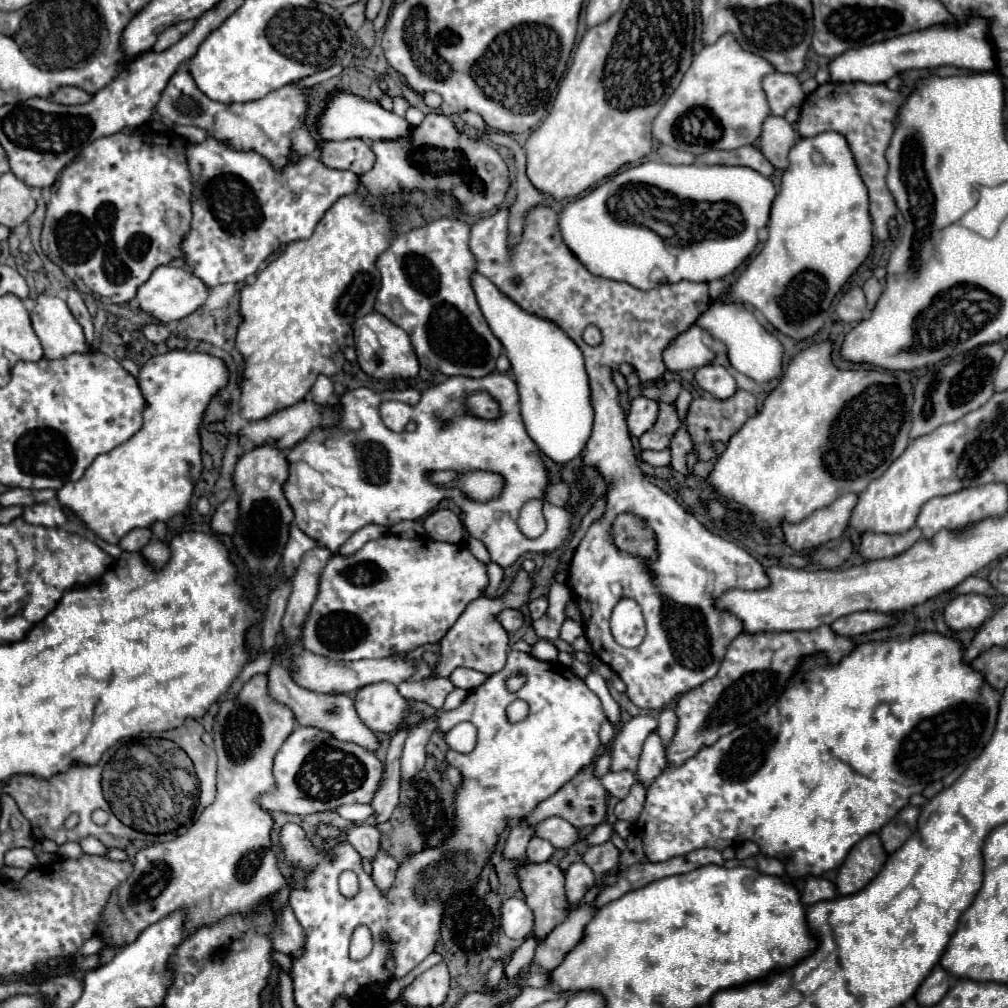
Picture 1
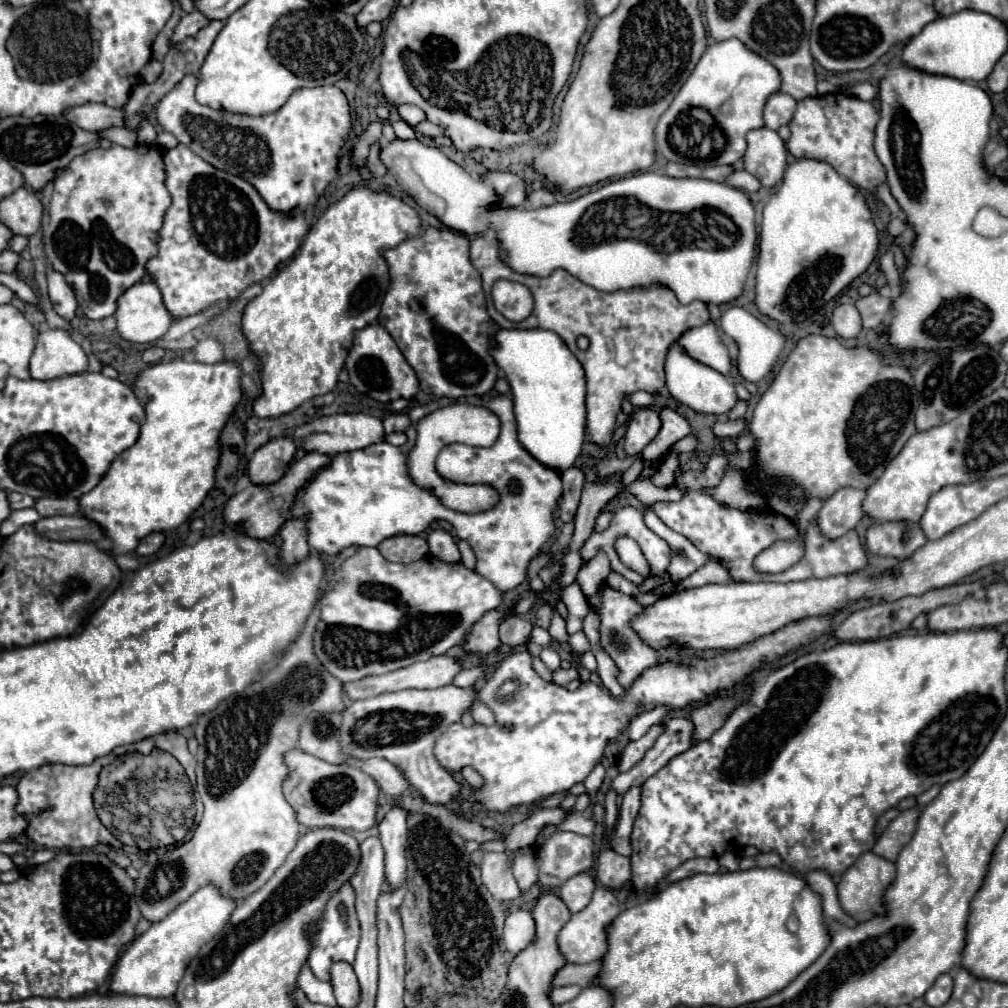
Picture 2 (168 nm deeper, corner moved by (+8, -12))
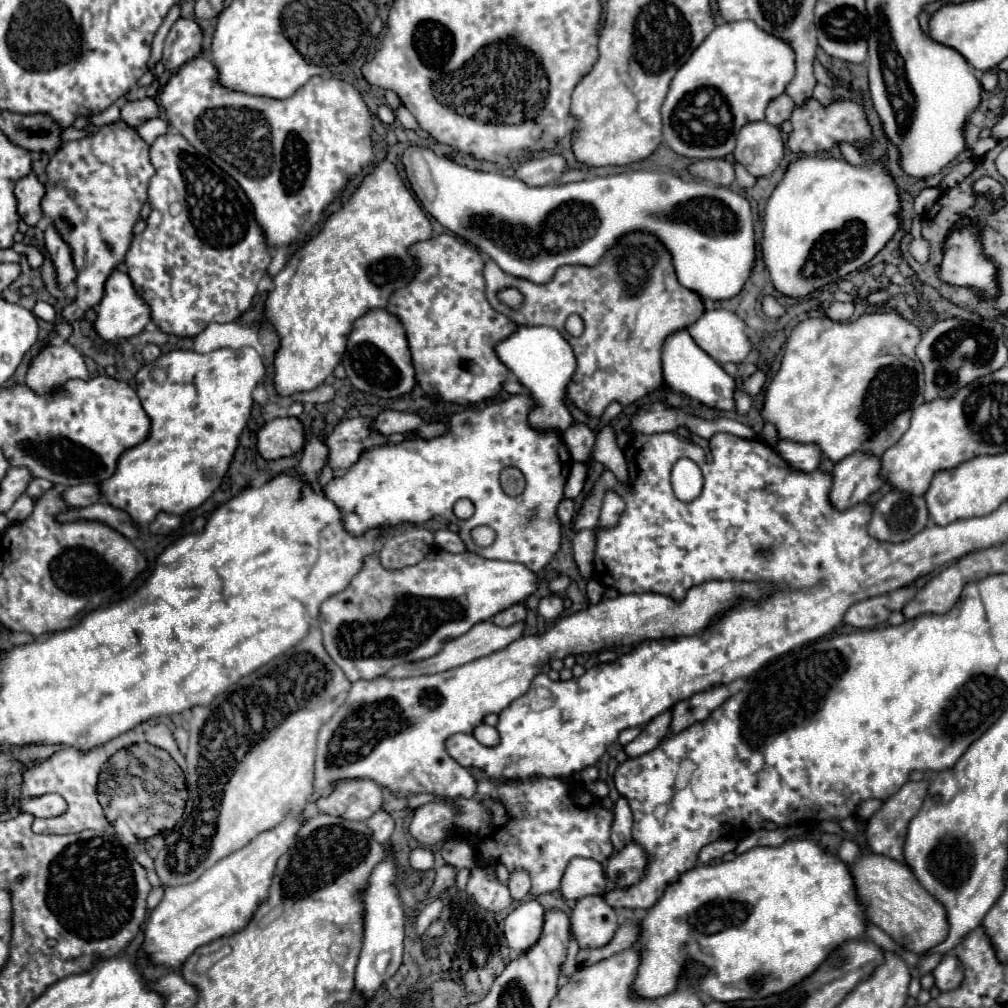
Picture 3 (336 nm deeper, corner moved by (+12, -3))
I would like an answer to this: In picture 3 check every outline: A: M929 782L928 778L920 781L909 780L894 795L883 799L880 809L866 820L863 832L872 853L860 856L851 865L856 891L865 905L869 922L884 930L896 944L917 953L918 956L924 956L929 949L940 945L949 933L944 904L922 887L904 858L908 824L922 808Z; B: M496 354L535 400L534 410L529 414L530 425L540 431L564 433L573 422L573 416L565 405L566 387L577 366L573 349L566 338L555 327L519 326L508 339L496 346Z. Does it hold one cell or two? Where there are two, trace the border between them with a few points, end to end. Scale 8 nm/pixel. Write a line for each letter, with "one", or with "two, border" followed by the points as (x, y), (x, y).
A: two, border (872, 852), (883, 854), (906, 865)
B: one

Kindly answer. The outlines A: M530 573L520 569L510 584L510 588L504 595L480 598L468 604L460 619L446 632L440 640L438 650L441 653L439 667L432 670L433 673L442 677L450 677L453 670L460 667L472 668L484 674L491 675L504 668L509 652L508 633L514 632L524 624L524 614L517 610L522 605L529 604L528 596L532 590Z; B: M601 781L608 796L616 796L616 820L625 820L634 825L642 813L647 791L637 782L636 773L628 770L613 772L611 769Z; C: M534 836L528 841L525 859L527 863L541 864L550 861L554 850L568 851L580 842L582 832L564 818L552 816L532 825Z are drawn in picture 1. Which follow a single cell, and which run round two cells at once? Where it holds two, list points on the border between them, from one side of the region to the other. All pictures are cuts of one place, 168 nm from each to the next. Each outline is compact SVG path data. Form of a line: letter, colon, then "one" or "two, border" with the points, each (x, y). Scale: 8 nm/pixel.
A: two, border (516, 609), (506, 608), (499, 614), (498, 620), (508, 632)
B: two, border (636, 780), (628, 793), (623, 798), (616, 800)
C: two, border (534, 836), (543, 837), (555, 848)

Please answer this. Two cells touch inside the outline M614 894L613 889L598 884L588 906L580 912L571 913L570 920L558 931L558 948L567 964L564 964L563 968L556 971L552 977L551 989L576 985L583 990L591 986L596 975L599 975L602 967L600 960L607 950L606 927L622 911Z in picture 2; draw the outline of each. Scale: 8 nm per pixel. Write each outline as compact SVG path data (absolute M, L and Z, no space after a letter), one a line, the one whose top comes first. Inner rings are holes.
M598 884L588 906L580 912L571 913L570 920L558 931L558 948L565 962L581 965L601 960L607 950L606 927L622 911L614 894L613 889Z
M600 960L590 962L590 964L564 964L563 968L556 971L552 977L551 989L563 988L563 986L576 985L580 989L592 985L592 981L602 967Z

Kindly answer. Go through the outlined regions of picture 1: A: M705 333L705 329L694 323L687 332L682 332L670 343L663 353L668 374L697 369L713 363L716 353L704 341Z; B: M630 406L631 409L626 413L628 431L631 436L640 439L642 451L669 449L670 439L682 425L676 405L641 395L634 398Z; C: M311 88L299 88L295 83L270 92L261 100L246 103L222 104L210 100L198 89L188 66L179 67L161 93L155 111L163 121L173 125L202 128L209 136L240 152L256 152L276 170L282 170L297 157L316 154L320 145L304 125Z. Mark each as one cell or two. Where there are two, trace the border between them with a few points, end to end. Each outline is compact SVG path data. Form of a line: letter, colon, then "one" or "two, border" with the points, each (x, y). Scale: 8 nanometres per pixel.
A: one
B: two, border (659, 402), (656, 421), (640, 438)
C: one

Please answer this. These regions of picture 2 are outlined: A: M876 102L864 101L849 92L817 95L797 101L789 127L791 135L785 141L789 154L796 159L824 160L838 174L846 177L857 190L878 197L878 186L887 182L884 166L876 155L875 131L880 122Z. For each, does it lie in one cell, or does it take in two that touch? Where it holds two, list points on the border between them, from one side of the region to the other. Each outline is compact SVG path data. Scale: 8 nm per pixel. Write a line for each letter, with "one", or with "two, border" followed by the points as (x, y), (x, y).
A: one

